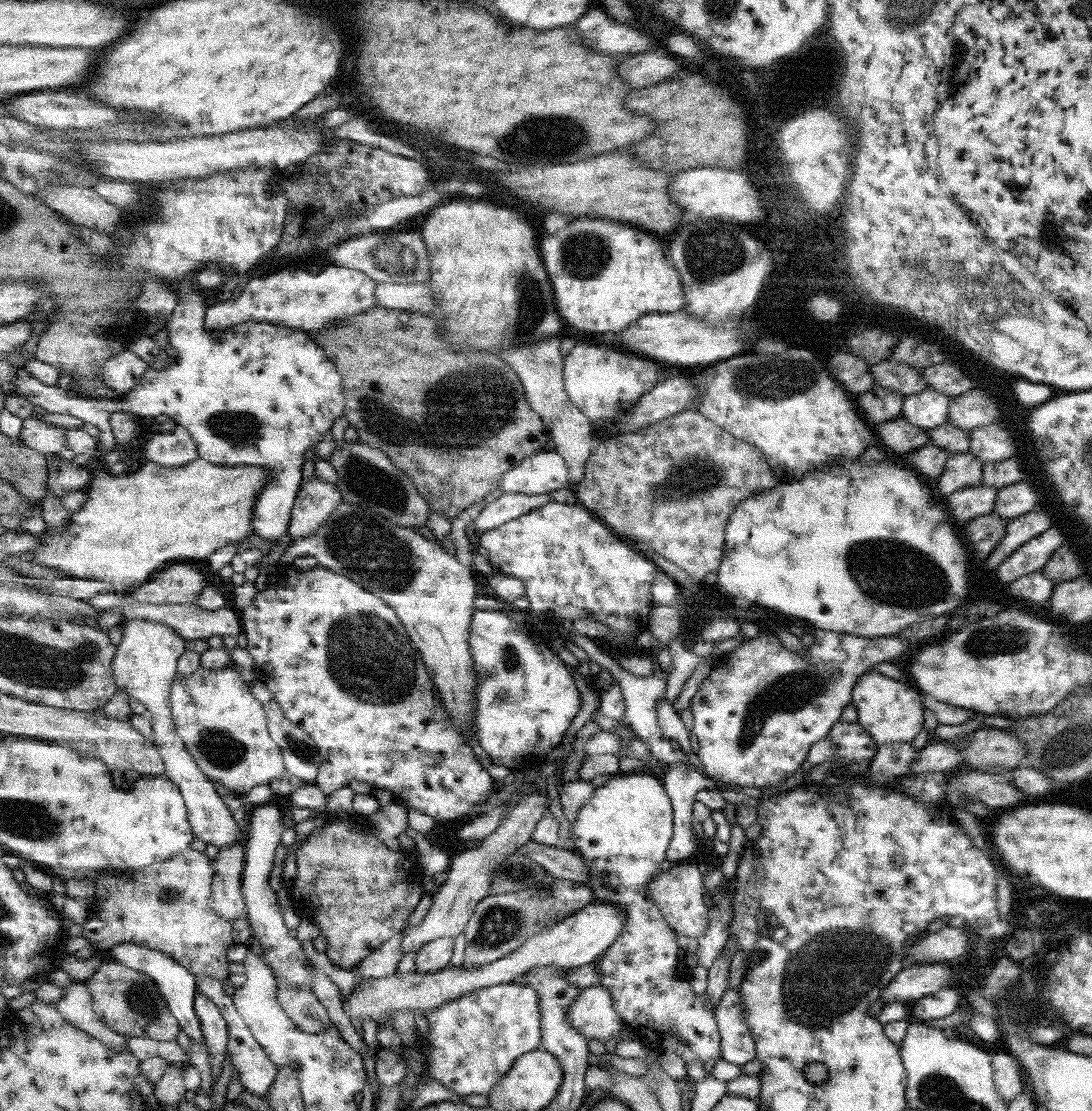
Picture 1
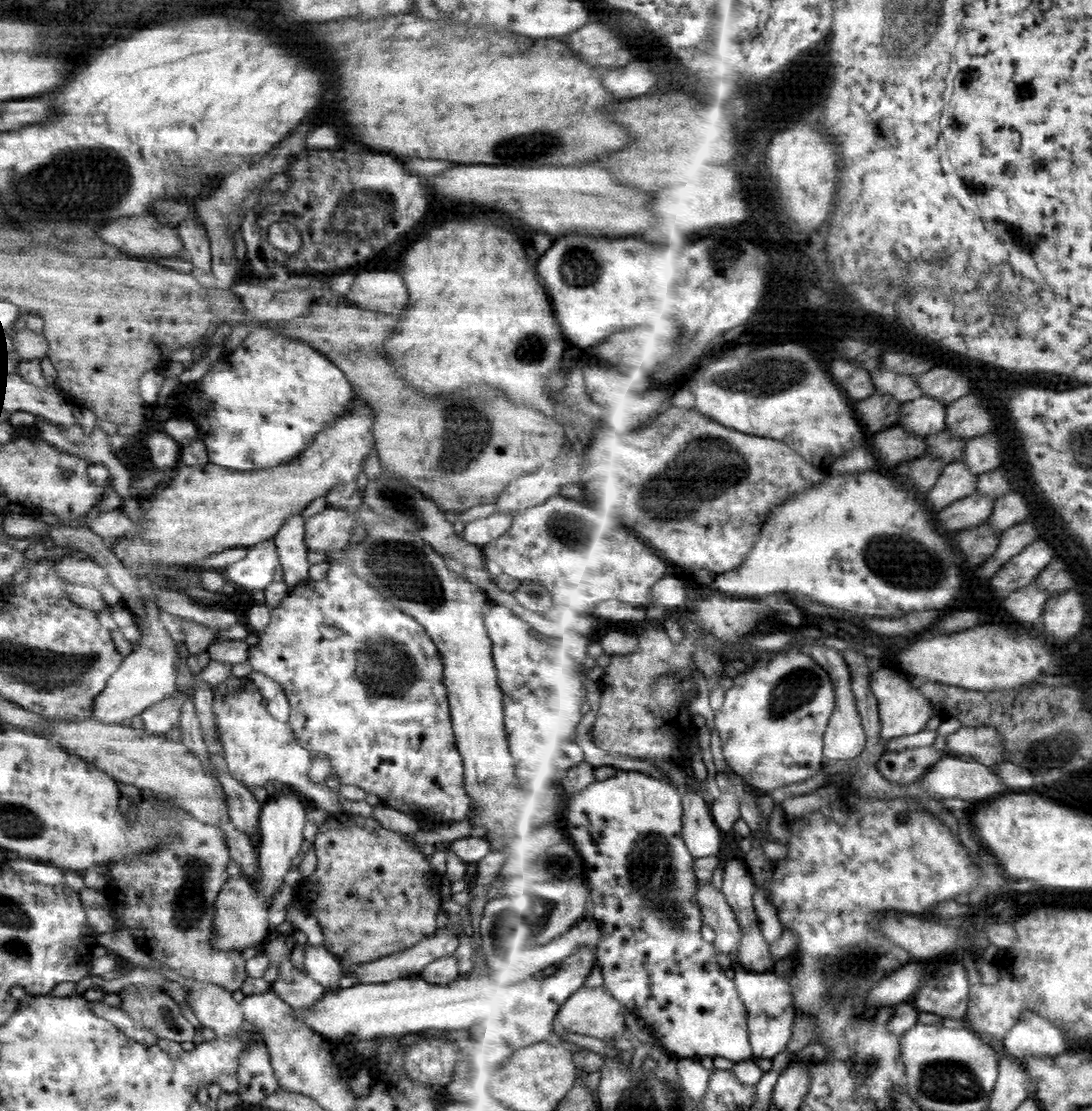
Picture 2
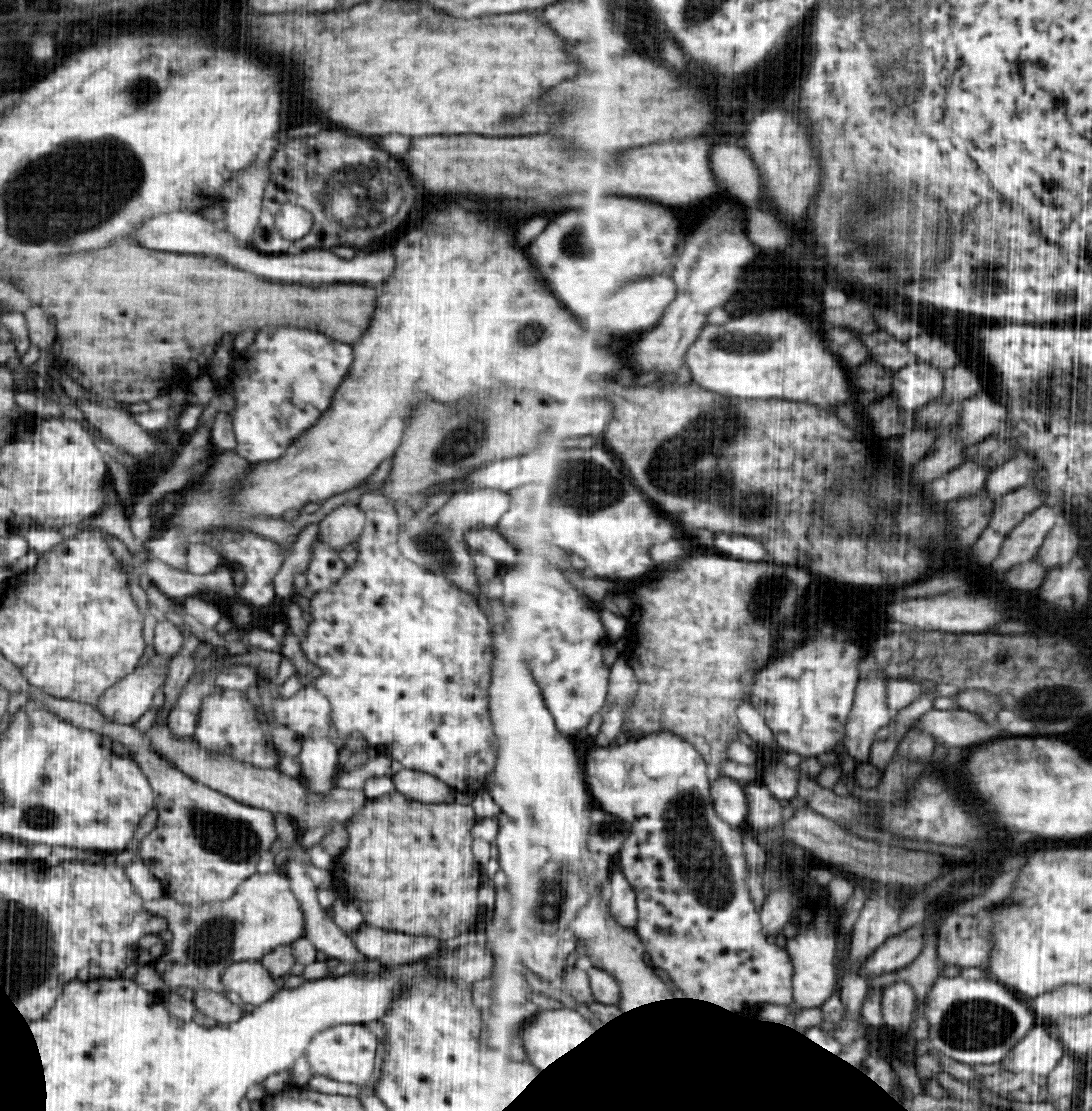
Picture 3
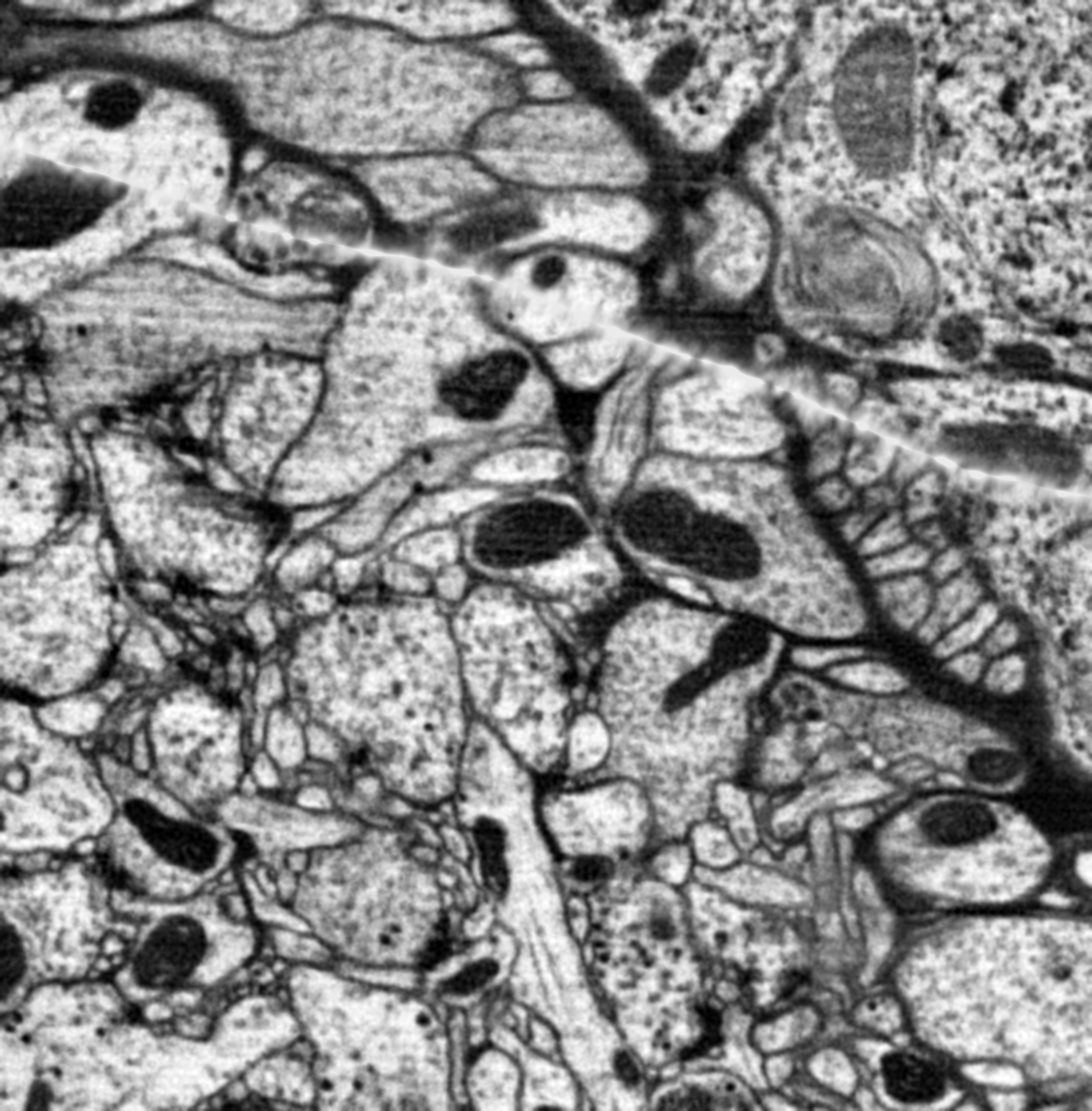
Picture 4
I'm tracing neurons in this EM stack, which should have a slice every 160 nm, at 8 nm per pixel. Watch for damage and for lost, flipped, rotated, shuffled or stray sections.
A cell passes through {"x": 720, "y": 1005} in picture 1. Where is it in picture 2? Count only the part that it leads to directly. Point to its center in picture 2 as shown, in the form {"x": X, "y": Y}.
{"x": 767, "y": 998}

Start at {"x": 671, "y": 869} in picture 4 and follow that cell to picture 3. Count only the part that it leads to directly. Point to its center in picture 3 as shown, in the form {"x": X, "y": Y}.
{"x": 730, "y": 798}

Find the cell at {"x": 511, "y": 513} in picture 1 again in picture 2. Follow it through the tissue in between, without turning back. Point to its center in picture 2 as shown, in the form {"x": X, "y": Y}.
{"x": 480, "y": 533}

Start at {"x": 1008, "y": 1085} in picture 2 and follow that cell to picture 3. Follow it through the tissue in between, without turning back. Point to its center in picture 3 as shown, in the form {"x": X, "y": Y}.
{"x": 1036, "y": 1053}

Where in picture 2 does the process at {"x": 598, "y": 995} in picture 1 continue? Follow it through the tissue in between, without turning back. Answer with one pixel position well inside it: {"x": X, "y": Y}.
{"x": 591, "y": 1012}

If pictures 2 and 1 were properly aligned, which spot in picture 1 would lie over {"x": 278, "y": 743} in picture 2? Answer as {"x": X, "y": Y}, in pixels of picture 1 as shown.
{"x": 265, "y": 736}

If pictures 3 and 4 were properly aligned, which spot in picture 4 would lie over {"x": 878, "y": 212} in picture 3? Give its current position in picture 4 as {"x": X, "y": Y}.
{"x": 851, "y": 264}

